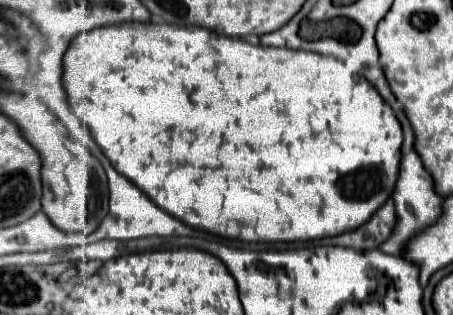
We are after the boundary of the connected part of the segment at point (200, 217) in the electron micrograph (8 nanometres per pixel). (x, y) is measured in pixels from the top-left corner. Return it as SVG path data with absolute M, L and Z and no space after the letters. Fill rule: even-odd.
M126 21L104 25L76 35L62 59L62 85L68 95L70 109L90 127L92 139L110 159L112 167L144 191L160 209L180 219L182 223L240 241L312 241L334 237L344 229L354 229L384 205L392 195L396 173L400 167L400 123L392 109L382 101L378 91L362 77L354 75L344 63L334 57L316 55L310 51L292 51L278 47L250 45L244 39L218 35L204 27L180 27L172 23L140 23Z

